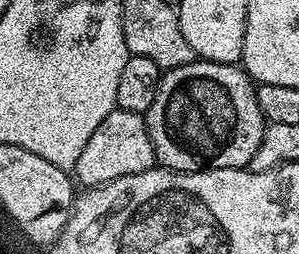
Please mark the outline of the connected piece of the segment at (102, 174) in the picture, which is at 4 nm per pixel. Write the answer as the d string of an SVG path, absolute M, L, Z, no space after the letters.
M116 108L97 124L97 132L89 136L89 144L81 151L73 174L84 187L100 186L101 180L117 180L121 176L133 176L156 169L153 140L147 131L146 117L137 112L125 112Z

